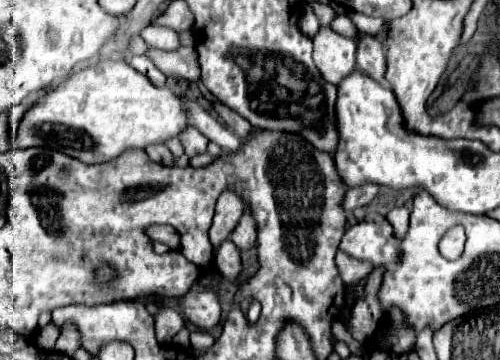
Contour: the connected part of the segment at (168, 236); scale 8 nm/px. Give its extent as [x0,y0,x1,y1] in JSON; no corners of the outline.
[146,226,180,250]

